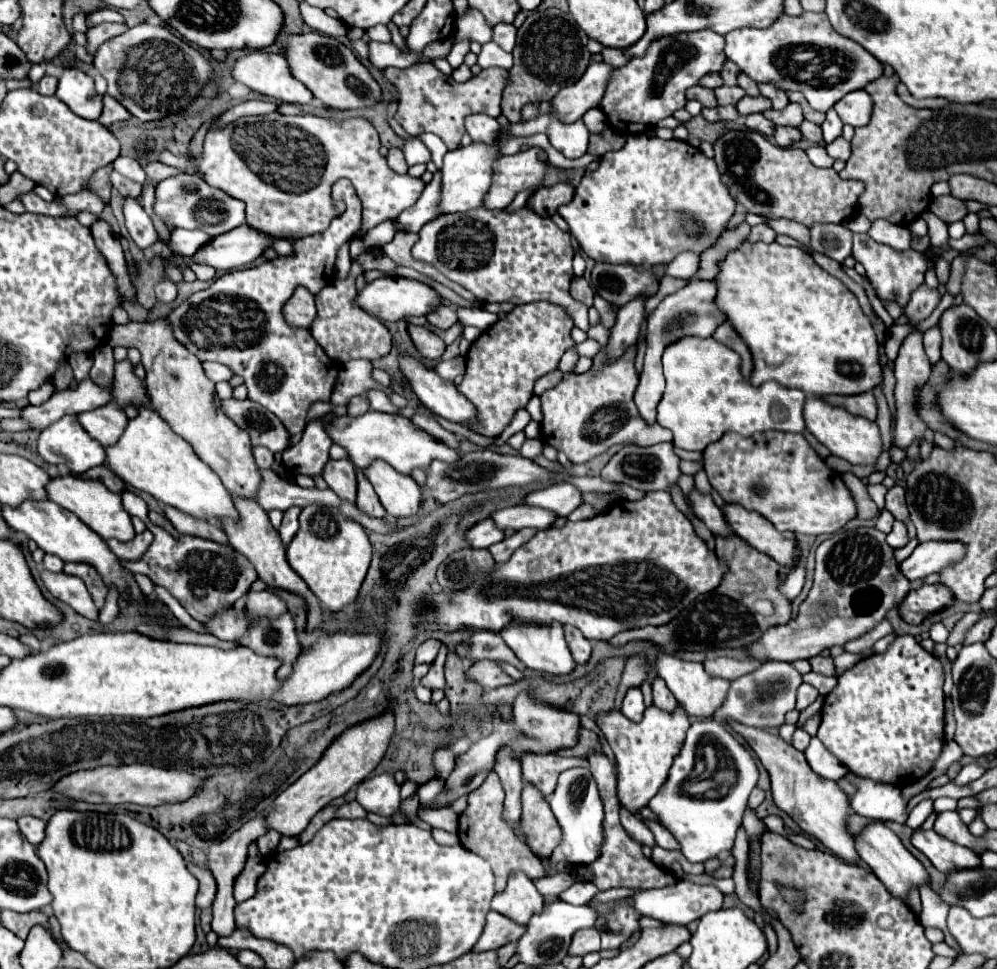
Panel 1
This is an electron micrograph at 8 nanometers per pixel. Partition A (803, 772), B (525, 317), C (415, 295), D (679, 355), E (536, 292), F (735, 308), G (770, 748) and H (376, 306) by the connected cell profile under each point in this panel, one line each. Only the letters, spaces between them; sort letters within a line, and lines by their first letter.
A G
B
C H
D
E
F

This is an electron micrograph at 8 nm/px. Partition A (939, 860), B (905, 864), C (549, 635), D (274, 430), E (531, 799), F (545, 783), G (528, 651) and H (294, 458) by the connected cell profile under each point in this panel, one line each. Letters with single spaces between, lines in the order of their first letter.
A
B
C G
D
E
F
H

